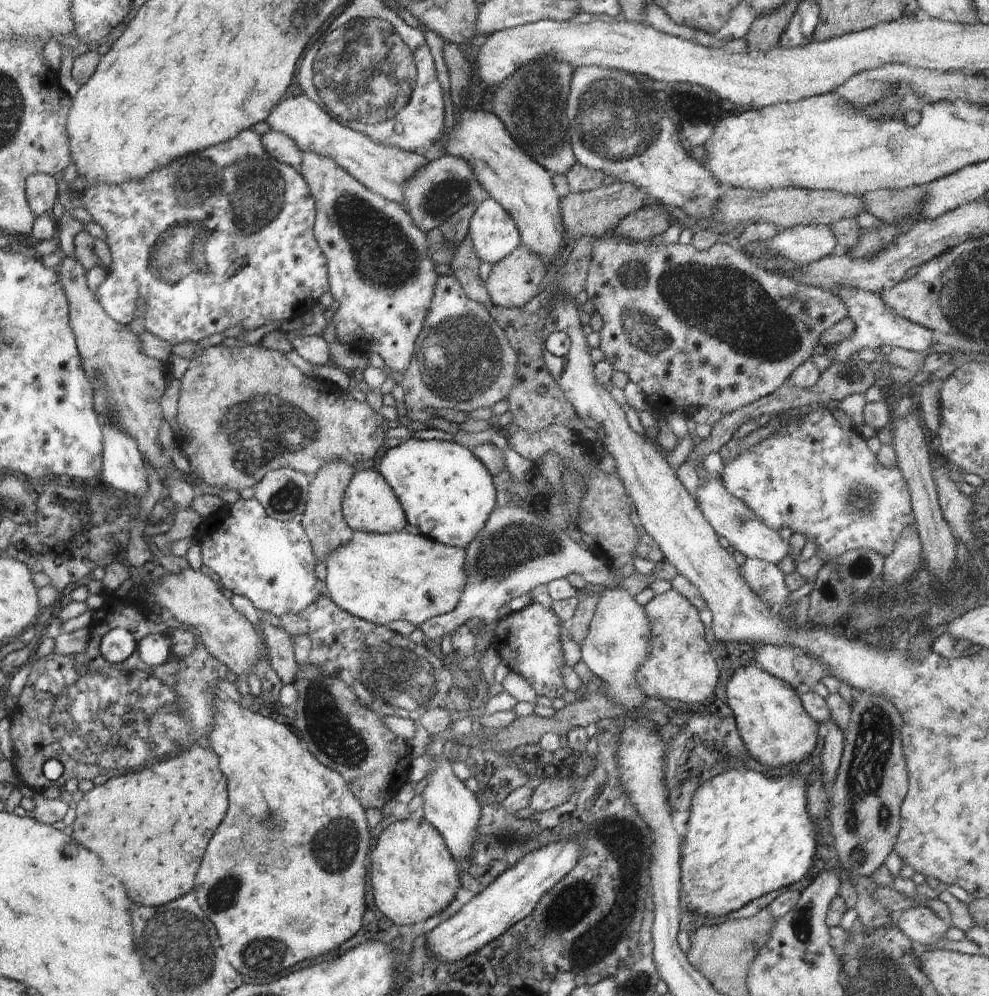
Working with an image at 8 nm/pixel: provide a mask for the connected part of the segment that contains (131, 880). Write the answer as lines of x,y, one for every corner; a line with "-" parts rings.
191,744
186,752
175,754
178,756
173,755
140,772
116,772
116,778
95,776
94,787
83,792
77,802
75,821
71,824
71,837
98,854
102,868
116,876
124,884
128,898
140,906
164,906
193,891
204,850
228,812
226,778
220,772
216,753

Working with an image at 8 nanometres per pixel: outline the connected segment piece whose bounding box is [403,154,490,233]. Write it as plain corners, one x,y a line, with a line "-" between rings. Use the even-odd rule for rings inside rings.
445,155
429,162
414,176
411,176
403,186
407,202
408,214
413,223
425,233
446,222
457,210
465,206
476,207
486,198
489,192
477,181
472,165
454,155

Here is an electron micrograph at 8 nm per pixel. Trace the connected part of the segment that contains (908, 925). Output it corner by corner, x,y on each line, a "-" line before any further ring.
924,906
912,907
895,913
893,925
897,926
911,941
932,944
946,937
949,921

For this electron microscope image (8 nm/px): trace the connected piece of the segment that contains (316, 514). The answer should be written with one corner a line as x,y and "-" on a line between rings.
338,459
321,465
310,480
307,503
300,521
308,540
311,542
312,550
315,552
318,562
322,562
322,559
331,553
333,549
345,545
352,538
353,529
343,519
341,504
346,487
353,474
353,466
342,459

